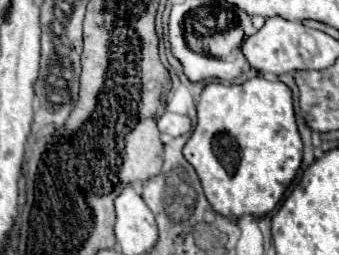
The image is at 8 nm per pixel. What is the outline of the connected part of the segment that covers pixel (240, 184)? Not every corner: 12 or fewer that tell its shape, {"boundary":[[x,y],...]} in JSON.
{"boundary":[[208,82],[184,158],[232,220],[302,162],[290,88]]}

